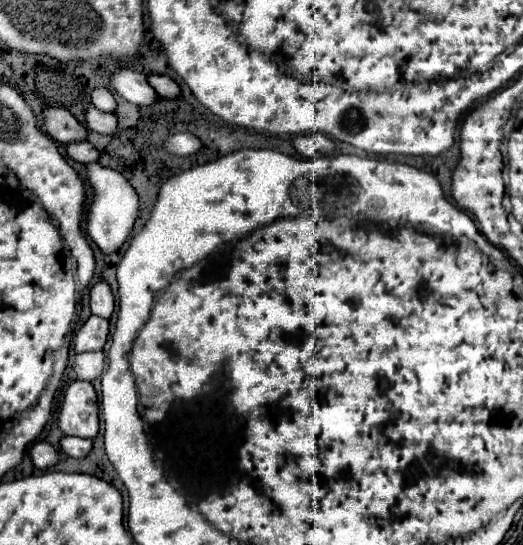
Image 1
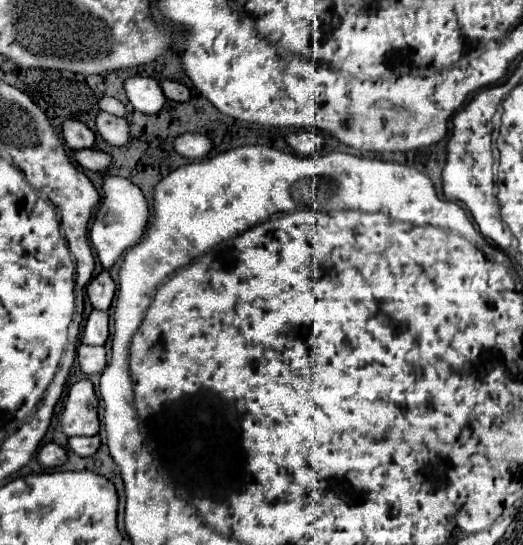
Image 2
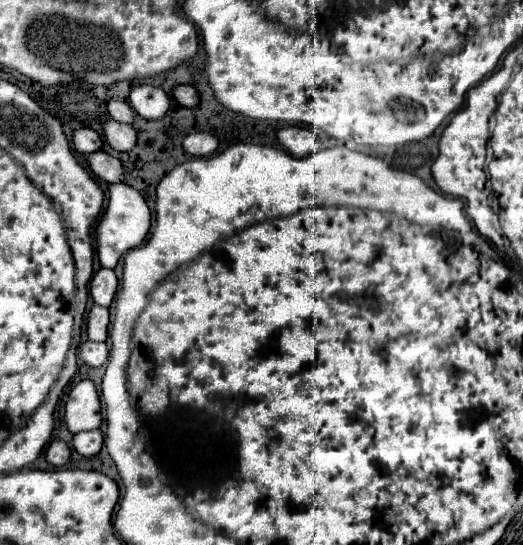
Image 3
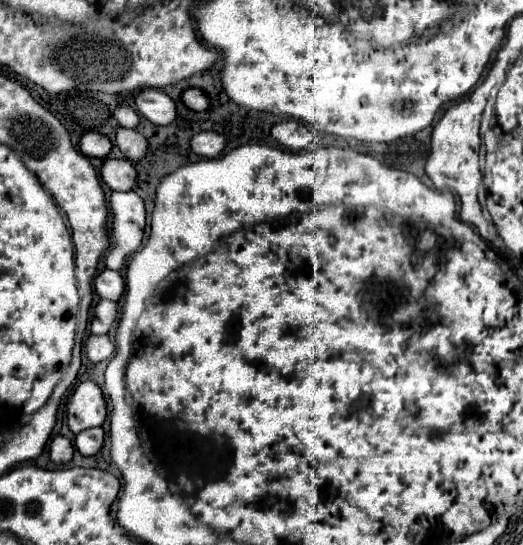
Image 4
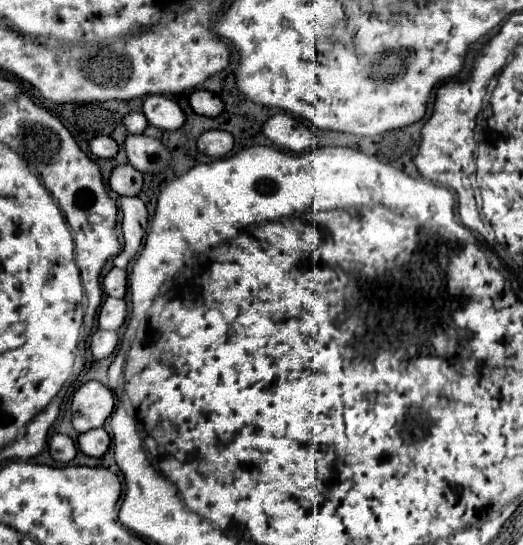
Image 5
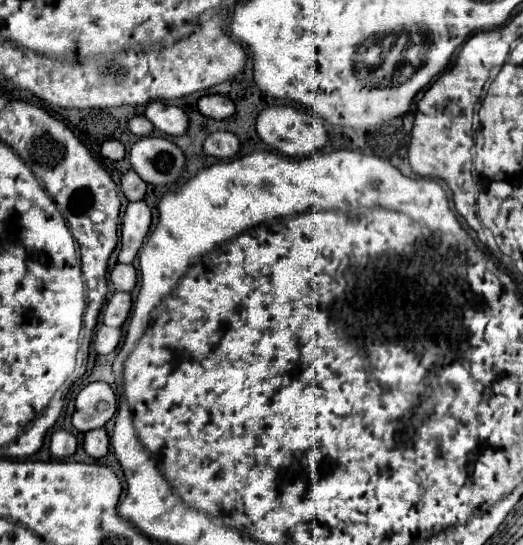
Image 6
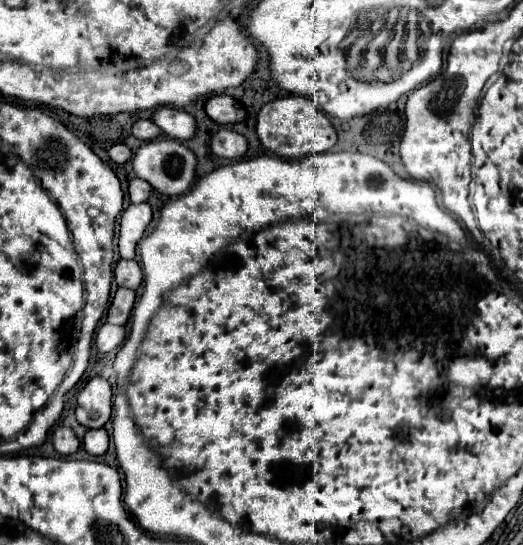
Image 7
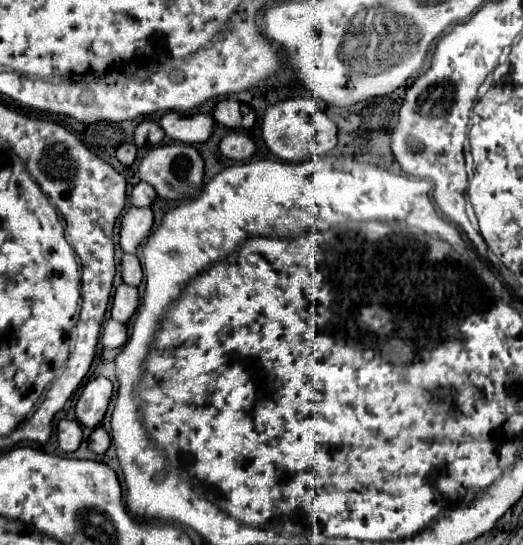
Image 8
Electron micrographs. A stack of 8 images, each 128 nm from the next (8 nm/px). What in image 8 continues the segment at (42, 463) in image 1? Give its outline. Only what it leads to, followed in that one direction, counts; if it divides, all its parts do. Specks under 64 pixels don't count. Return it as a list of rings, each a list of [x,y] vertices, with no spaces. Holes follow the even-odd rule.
[[[60,420],[58,422],[58,446],[62,452],[74,452],[78,450],[82,442],[82,428],[74,420]]]

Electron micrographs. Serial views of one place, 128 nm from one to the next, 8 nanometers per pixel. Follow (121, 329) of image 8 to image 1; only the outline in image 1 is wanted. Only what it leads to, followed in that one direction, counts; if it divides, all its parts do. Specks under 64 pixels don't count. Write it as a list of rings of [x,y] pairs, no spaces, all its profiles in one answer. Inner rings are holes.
[[[84,352],[74,360],[74,372],[78,380],[94,382],[104,370],[104,352]]]

